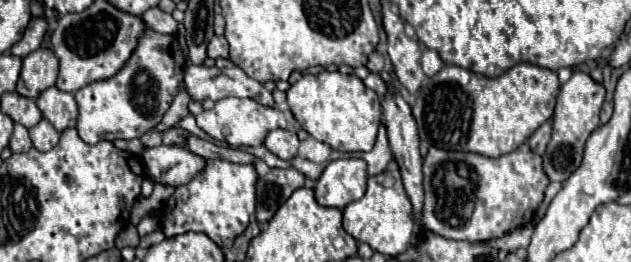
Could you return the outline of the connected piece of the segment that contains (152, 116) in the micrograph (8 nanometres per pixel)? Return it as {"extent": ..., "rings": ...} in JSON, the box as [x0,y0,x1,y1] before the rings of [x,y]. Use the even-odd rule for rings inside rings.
{"extent":[74,26,186,144],"rings":[[[144,26],[130,58],[164,58],[164,68],[122,68],[108,80],[92,82],[80,88],[74,94],[80,110],[76,130],[86,144],[142,136],[162,120],[174,96],[184,88],[186,56],[176,34],[160,34],[150,26]]]}

